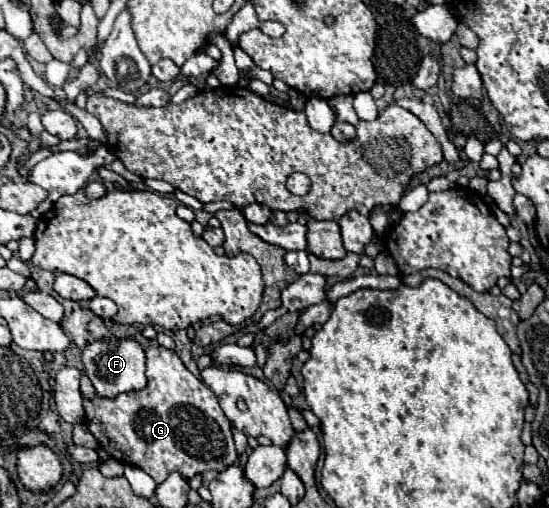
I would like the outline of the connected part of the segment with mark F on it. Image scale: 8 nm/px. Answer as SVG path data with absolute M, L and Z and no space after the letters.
M105 338L105 340L93 340L85 346L81 360L85 364L85 372L89 380L95 386L95 392L99 396L113 398L121 392L141 390L147 384L145 378L145 350L143 346L133 338Z

